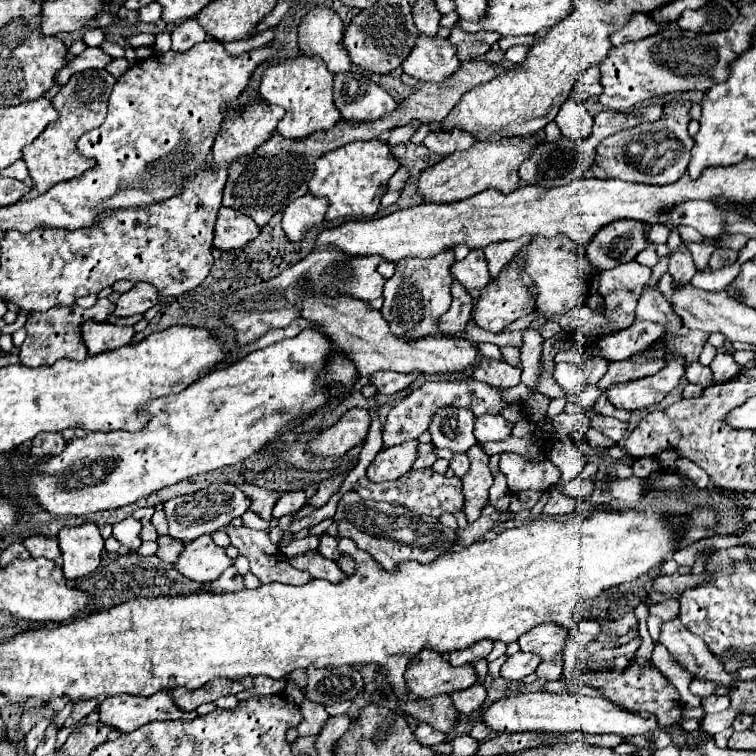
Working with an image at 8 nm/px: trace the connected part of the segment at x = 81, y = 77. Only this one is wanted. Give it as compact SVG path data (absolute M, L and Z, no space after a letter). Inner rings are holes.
M85 70L71 76L67 86L53 98L53 106L59 110L59 120L51 122L27 148L23 148L23 160L29 168L33 188L41 194L63 180L81 176L83 172L95 168L95 160L87 160L77 152L77 140L97 128L107 114L107 100L111 96L115 78L107 70Z

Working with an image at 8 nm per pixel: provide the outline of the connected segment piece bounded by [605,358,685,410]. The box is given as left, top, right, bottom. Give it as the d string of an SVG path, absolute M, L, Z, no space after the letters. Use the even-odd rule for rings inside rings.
M673 358L673 360L669 360L669 364L663 370L659 370L653 376L609 386L605 390L605 396L615 408L625 408L625 410L649 408L649 406L661 402L665 398L665 394L671 392L679 384L679 378L683 374L685 374L683 360Z

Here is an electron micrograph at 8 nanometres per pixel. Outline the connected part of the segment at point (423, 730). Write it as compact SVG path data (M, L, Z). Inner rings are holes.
M419 724L413 734L419 740L419 744L423 744L423 746L433 746L433 744L439 744L445 740L445 734L431 728L431 724Z

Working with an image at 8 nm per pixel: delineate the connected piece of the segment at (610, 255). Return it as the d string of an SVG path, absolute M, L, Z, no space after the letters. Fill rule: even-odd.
M615 220L615 224L607 224L587 246L587 258L599 270L633 260L649 244L645 228L647 226L639 224L639 220Z

